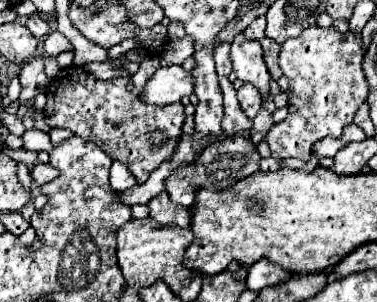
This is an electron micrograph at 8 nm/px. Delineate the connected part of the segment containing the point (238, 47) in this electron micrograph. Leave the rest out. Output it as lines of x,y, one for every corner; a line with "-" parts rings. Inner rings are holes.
238,34
230,44
230,56
237,78
254,84
262,100
270,98
270,74
262,58
260,44
254,40
246,40
242,34

